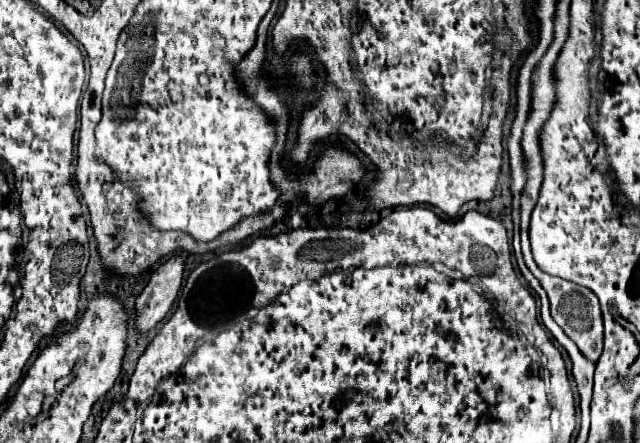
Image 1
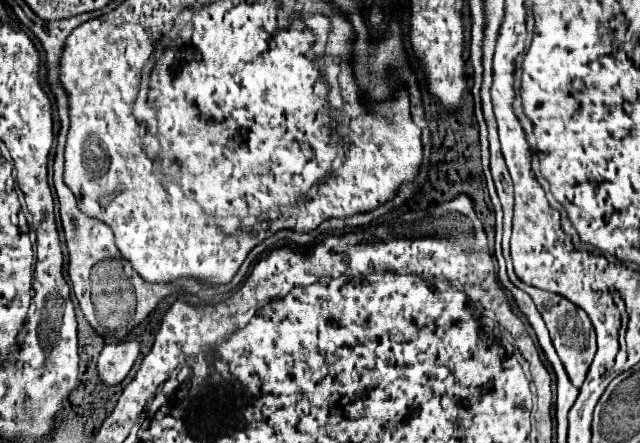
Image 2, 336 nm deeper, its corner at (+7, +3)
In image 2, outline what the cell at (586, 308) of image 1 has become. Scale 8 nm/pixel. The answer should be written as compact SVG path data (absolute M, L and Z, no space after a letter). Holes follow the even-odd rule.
M508 268L508 276L510 276L510 280L512 280L514 286L522 288L534 300L538 312L542 314L542 318L544 318L544 322L546 322L546 326L550 330L552 344L554 344L554 348L556 348L556 352L558 352L558 356L560 356L560 360L562 360L568 376L570 376L570 382L580 388L582 382L584 382L584 378L586 378L586 372L588 372L588 368L592 364L592 358L596 354L596 333L594 326L592 326L592 320L588 318L588 314L580 306L572 304L568 298L564 298L560 294L552 294L552 292L540 290L540 288L534 288L534 286L522 282L516 276L514 268Z

